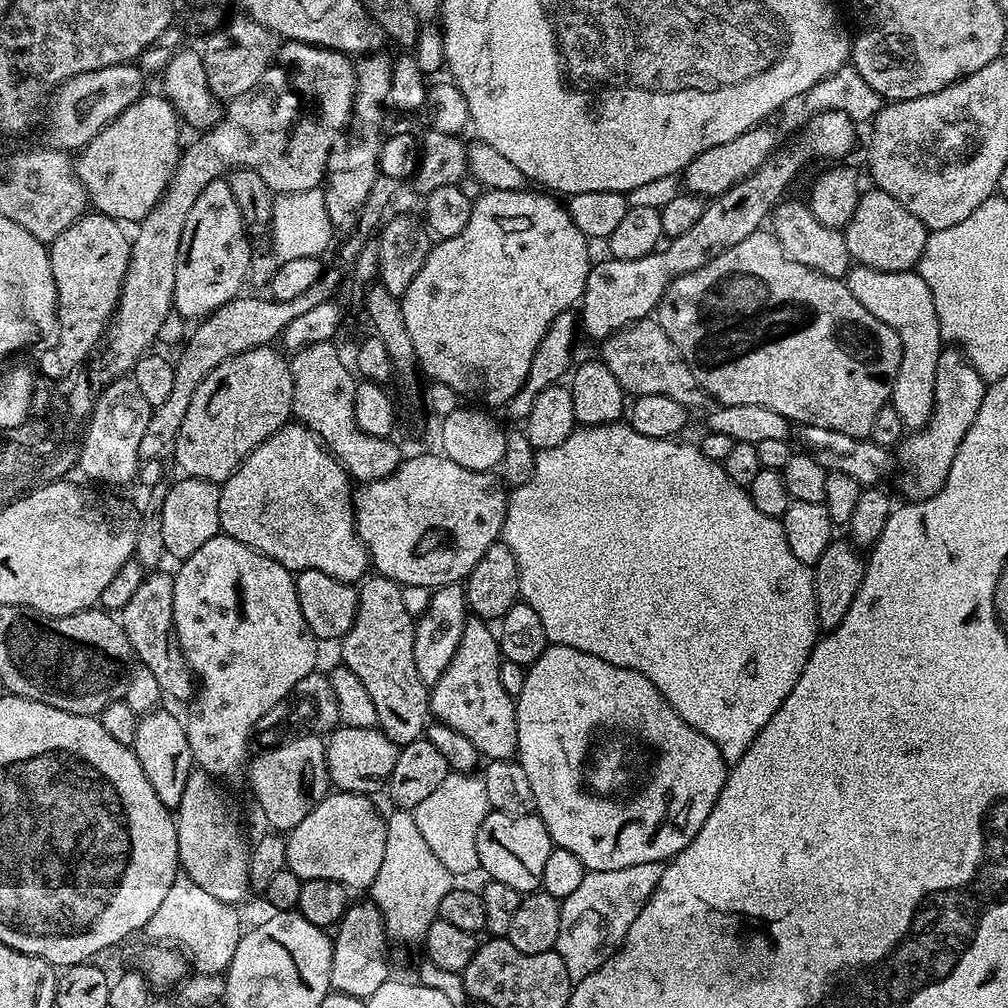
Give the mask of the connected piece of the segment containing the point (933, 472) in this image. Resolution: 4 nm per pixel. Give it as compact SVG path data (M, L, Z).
M951 346L941 347L938 354L938 374L934 374L934 410L928 423L922 428L915 429L911 434L905 435L904 439L898 445L898 468L904 473L900 476L900 484L904 487L904 492L916 502L922 502L927 496L932 496L948 481L950 466L958 454L958 446L966 438L966 430L978 418L978 410L982 410L982 398L986 391L986 381L978 374L976 367L968 361L959 347Z

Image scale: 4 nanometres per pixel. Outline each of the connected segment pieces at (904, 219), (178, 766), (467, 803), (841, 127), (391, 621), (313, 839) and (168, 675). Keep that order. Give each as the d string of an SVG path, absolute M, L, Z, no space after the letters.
M879 190L865 191L854 210L854 218L842 229L846 250L856 264L865 264L874 270L911 272L920 263L920 255L928 241L929 229L898 198Z
M145 712L138 722L138 734L130 746L136 753L138 762L150 782L154 786L154 794L158 794L158 802L162 802L169 810L178 808L185 793L186 780L194 769L192 751L188 741L187 727L172 712Z
M450 772L433 794L420 802L412 813L415 825L421 831L422 838L429 843L430 850L454 876L460 876L480 868L477 832L490 811L486 784L481 775Z
M831 111L815 113L811 119L812 121L800 132L801 149L784 146L773 152L769 160L762 162L762 166L753 176L748 176L741 184L735 184L729 192L715 197L705 207L702 218L698 218L698 222L694 222L694 226L690 230L686 230L686 234L671 237L663 245L662 250L651 252L642 258L634 258L633 260L604 258L601 264L600 261L593 263L592 268L588 271L582 303L578 308L578 320L582 325L583 335L585 332L586 335L593 336L597 342L603 342L613 332L618 332L621 328L636 324L640 320L649 319L659 309L662 294L667 290L671 280L676 280L682 274L706 266L706 262L718 258L718 254L722 254L730 246L738 246L738 242L742 242L742 238L750 238L750 234L761 231L763 224L760 223L763 220L765 223L771 217L776 205L785 199L786 193L784 191L791 186L792 179L799 174L800 167L804 164L804 152L808 156L821 156L822 159L828 160L824 162L836 162L839 161L836 160L839 156L851 154L852 147L856 144L856 130L858 130L858 124L851 117L846 113Z
M372 574L359 585L360 597L354 626L339 641L343 667L354 670L378 710L378 727L397 746L421 739L430 723L429 685L418 678L414 666L416 620L402 602L403 587L396 581Z
M329 791L287 833L287 868L300 879L326 878L344 885L349 890L371 889L378 870L382 867L382 854L386 854L386 820L371 804L363 792Z
M152 570L145 575L144 580L134 590L130 602L119 609L118 619L124 628L126 638L130 638L130 646L134 650L137 661L154 674L161 693L172 700L191 701L198 691L197 681L192 674L192 668L186 662L184 653L174 650L174 582L173 573Z

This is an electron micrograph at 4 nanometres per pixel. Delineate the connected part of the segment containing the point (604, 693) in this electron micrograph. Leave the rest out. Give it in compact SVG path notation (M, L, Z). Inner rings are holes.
M549 644L540 657L527 665L522 694L518 694L514 699L518 718L518 763L522 770L526 770L530 790L534 790L535 815L539 816L546 826L553 845L562 850L570 850L570 854L575 854L584 863L587 871L626 870L626 866L671 861L681 855L686 846L690 846L702 826L708 823L710 810L716 808L718 794L724 792L724 783L730 775L729 765L722 758L718 746L714 746L714 742L710 742L706 734L694 730L694 726L686 723L668 705L666 698L662 698L658 686L654 686L654 682L650 682L650 678L646 678L641 672L602 662L602 658L594 658L594 654L586 654L570 646Z

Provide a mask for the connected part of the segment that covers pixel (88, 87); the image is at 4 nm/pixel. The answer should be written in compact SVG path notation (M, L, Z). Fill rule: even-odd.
M132 62L106 66L102 70L90 70L86 74L63 80L46 105L47 143L69 154L86 147L107 124L122 114L122 110L145 95L144 80L146 73Z

